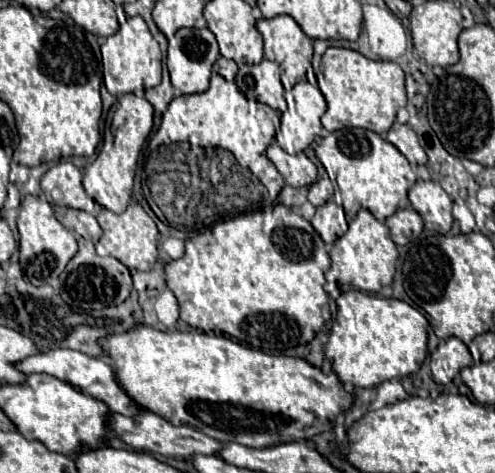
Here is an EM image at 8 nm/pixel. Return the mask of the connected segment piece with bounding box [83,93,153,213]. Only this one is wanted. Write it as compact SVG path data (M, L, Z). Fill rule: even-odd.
M119 95L117 105L111 113L111 123L105 129L105 139L103 147L97 155L97 159L85 169L83 173L83 187L87 195L97 201L101 207L113 211L113 213L123 213L129 205L131 191L133 191L133 179L135 179L135 169L137 169L137 157L153 129L153 107L145 97L137 95Z

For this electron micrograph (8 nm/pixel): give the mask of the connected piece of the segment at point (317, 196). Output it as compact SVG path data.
M321 177L319 181L315 181L309 189L309 201L319 207L323 203L327 203L333 197L333 185L329 181L329 177Z

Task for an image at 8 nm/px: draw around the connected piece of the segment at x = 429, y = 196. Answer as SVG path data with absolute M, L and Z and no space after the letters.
M417 181L409 191L413 209L423 217L425 229L449 233L453 225L451 199L445 189L435 181Z

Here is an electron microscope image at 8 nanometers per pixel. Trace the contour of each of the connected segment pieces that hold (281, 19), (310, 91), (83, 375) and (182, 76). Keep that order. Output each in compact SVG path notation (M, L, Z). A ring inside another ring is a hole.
M289 15L259 19L257 29L265 41L265 57L281 65L291 85L303 79L311 67L313 41L301 31L295 19Z
M299 81L295 87L293 87L293 99L295 99L295 113L283 113L281 117L281 133L277 133L277 143L283 151L287 153L299 153L299 151L305 151L313 139L319 135L321 131L321 115L325 113L327 109L327 103L325 103L325 97L323 93L319 91L319 87L313 87L309 81Z
M47 349L47 351L37 351L35 355L29 355L21 361L15 363L15 369L21 371L23 375L31 375L31 373L47 373L53 375L65 383L69 383L73 389L103 401L111 411L121 413L121 415L135 415L135 411L139 411L139 407L133 403L133 399L119 387L119 383L115 383L115 373L111 371L111 365L107 365L103 359L99 357L91 357L79 351L71 351L71 349Z
M179 29L169 41L167 51L167 69L173 87L179 93L203 93L209 87L209 77L213 63L219 57L219 47L215 35L209 29Z

